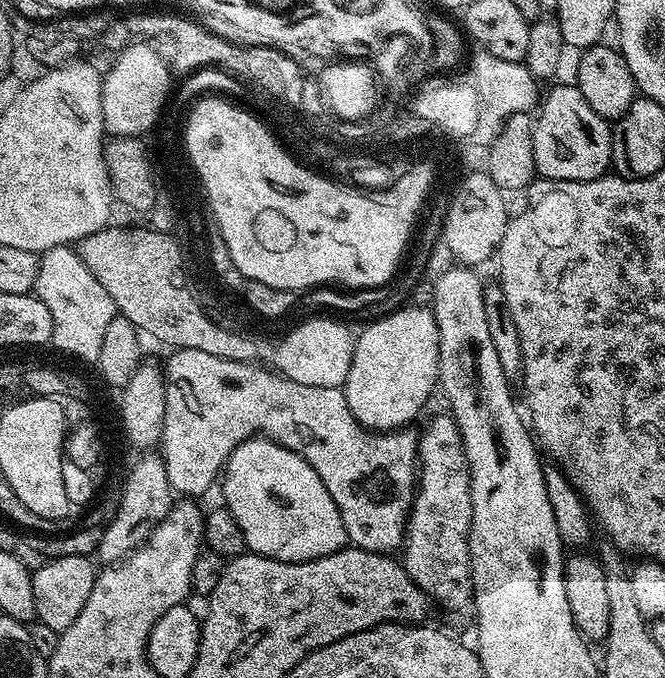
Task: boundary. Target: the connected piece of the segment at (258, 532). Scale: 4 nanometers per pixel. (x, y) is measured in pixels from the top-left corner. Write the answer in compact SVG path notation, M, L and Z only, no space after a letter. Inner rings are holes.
M259 434L250 440L243 440L239 446L228 456L228 463L222 472L222 484L224 480L224 500L223 507L228 509L228 513L234 518L234 522L238 526L238 530L244 539L244 547L249 553L257 556L265 556L266 558L274 558L282 562L290 562L291 564L301 564L307 560L317 560L319 556L326 554L334 554L339 552L341 548L349 543L346 530L342 526L342 514L338 514L338 506L334 506L334 498L330 498L330 490L326 490L326 486L322 483L322 478L318 478L314 466L310 466L310 462L306 462L298 454L294 454L294 450L290 450L286 446L282 446L278 442L268 439L266 436Z

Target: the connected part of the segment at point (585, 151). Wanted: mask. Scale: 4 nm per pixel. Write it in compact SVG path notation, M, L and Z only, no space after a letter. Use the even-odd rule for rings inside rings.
M575 83L560 84L539 101L534 116L534 162L537 173L546 180L596 180L609 171L612 128L609 121L594 114Z

